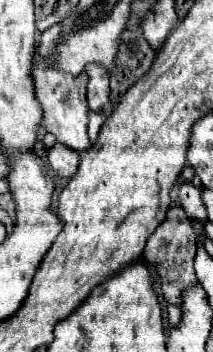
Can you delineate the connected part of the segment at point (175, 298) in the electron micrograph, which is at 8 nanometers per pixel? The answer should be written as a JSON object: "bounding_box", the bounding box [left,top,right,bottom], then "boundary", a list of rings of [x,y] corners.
{"bounding_box":[143,207,197,305],"boundary":[[[175,207],[167,213],[165,221],[149,237],[147,247],[143,251],[145,259],[151,265],[155,265],[157,271],[159,271],[163,297],[173,305],[181,305],[181,291],[197,283],[197,275],[195,275],[195,269],[193,269],[195,253],[197,253],[197,237],[195,237],[195,231],[191,227],[191,221],[181,207]]]}

